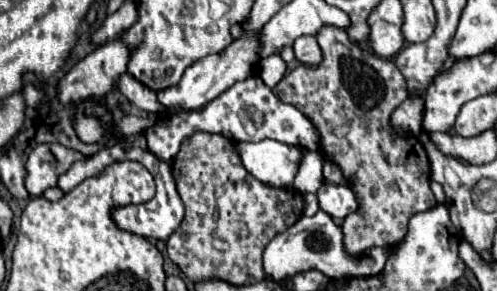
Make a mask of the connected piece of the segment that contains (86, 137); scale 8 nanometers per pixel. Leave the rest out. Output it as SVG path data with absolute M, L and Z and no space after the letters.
M77 116L75 118L75 130L79 140L91 144L91 142L99 142L103 138L103 126L99 124L99 120L95 118L87 118L87 116Z

